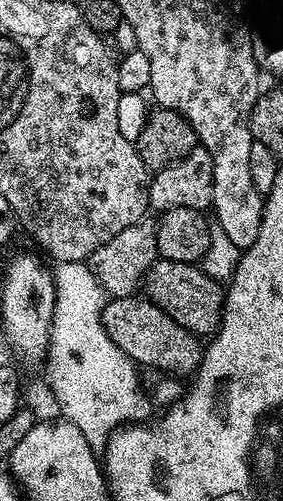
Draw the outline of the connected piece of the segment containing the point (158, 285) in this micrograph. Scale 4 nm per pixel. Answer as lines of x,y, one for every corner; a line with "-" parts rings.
158,257
152,268
145,273
143,283
144,297
163,308
163,312
167,312
167,316
171,316
175,324
198,336
212,336
221,327
225,291
226,287
207,276
207,272
203,272
200,265
191,262
172,262
163,257

